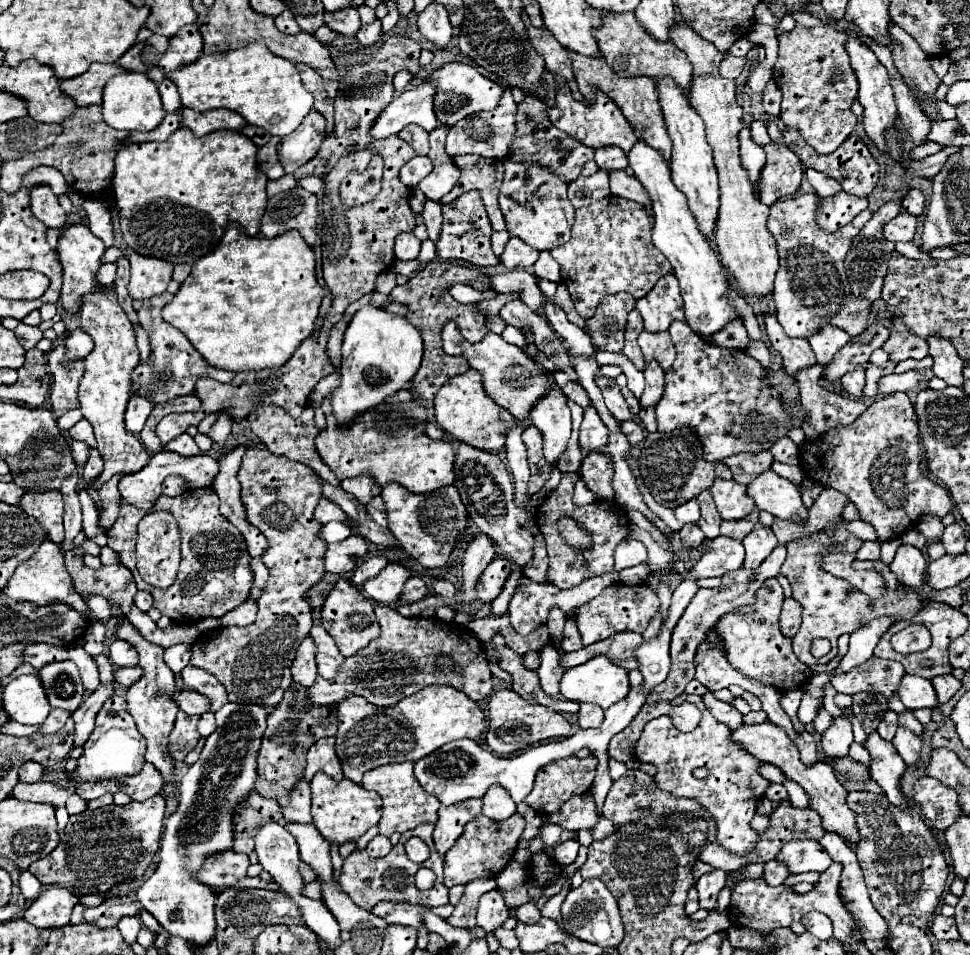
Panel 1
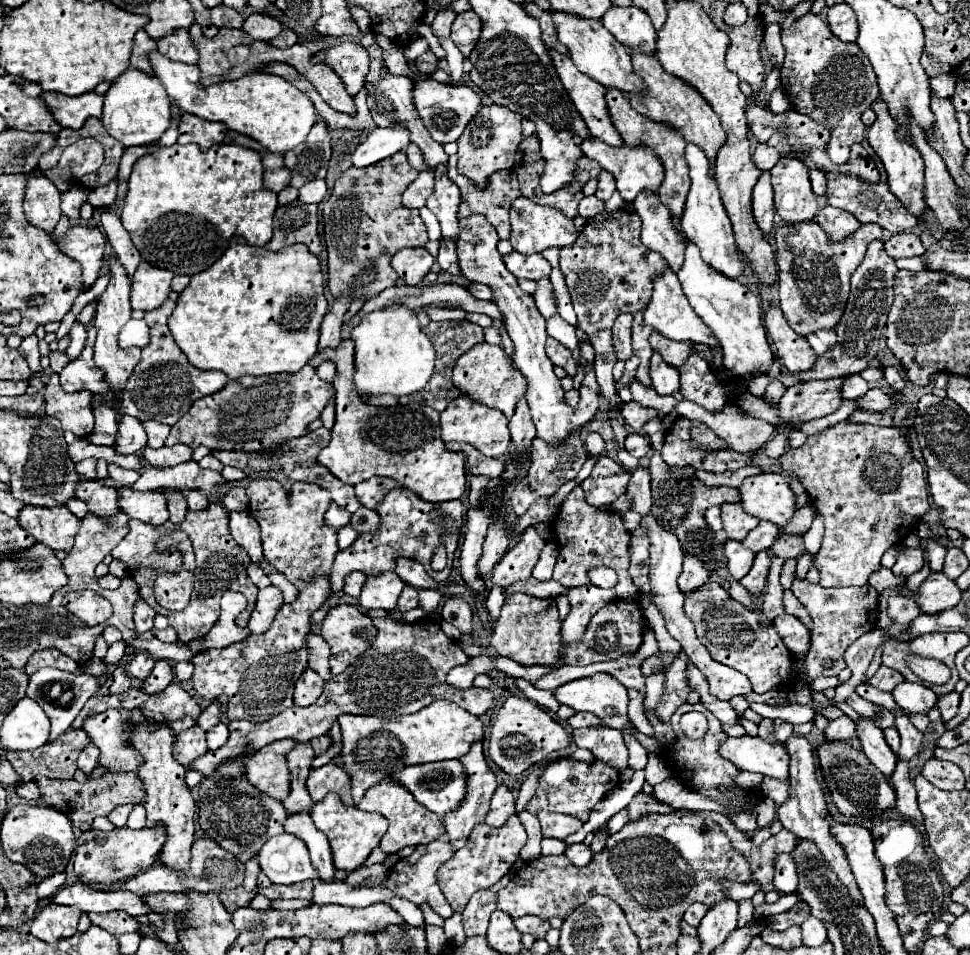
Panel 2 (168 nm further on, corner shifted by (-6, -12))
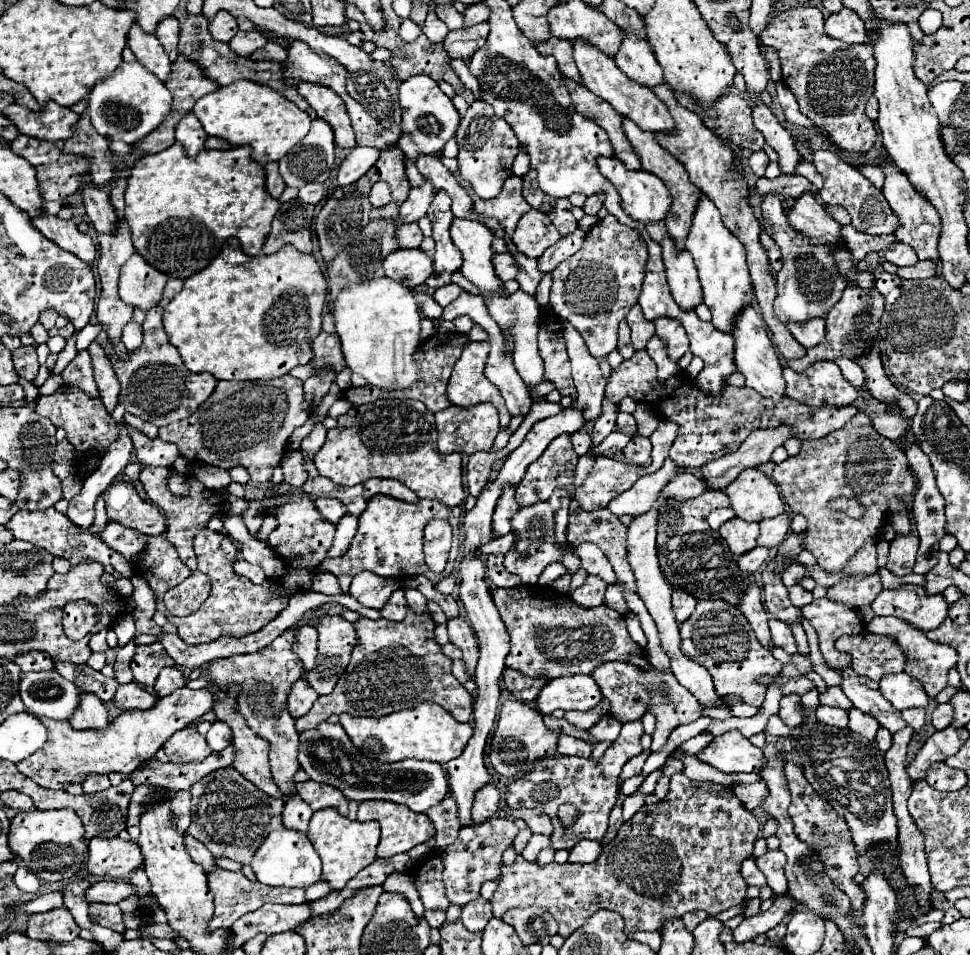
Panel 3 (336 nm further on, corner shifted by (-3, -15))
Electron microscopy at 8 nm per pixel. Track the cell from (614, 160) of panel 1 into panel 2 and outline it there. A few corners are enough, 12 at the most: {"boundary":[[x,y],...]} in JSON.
{"boundary":[[600,172],[596,196],[608,200],[616,192],[616,180]]}

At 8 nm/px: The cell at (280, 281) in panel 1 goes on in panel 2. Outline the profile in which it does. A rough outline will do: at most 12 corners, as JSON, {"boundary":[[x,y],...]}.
{"boundary":[[232,242],[168,326],[228,378],[318,352],[322,268],[304,244]]}

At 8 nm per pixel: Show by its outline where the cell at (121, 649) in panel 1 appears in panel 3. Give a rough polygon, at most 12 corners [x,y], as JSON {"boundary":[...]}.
{"boundary":[[161,643],[137,645],[135,681],[153,687],[159,671],[175,661]]}

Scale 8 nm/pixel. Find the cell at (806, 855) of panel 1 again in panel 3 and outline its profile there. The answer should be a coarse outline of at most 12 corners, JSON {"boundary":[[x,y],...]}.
{"boundary":[[767,851],[755,863],[775,897],[785,895],[785,853]]}

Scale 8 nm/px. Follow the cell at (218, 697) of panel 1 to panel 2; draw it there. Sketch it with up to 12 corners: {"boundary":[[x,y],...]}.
{"boundary":[[218,700],[200,714],[198,726],[210,730],[220,722]]}

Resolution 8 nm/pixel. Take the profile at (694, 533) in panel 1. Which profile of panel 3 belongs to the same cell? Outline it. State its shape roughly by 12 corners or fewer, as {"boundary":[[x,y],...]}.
{"boundary":[[673,591],[677,623],[689,619],[697,599],[689,591]]}

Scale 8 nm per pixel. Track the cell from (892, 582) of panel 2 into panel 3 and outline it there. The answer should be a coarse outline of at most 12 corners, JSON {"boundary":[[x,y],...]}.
{"boundary":[[925,587],[883,589],[875,615],[895,615],[921,631],[939,627],[949,611]]}

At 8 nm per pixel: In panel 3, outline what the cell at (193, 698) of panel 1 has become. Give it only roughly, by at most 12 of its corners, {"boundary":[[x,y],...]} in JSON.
{"boundary":[[137,683],[119,685],[115,707],[121,711],[153,707],[159,699]]}

